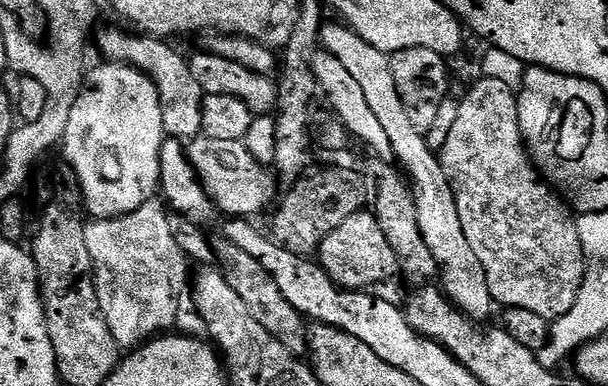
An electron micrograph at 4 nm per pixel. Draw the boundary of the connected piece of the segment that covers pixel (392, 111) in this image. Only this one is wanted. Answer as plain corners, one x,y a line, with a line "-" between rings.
337,22
330,26
329,23
322,25
320,45
331,56
335,56
335,60
344,64
347,72
351,72
352,78
361,85
371,112
375,112
379,124
383,124
386,129
387,140
391,140
393,158
407,175
416,197
423,240
427,240
427,248
431,248
431,256
435,256
440,277
445,277
444,293
454,306
465,313
466,318
471,318
478,324
484,323
484,318
491,317
495,309
487,272
483,272
483,264
479,264
479,256
475,256
475,251
467,240
467,232
463,230
463,220
459,218
457,201
441,167
441,159
429,147
428,137
421,134
419,128
415,128
415,123
403,104
403,96
399,96
395,75
391,73
390,55
363,40
363,36
355,33
350,26

